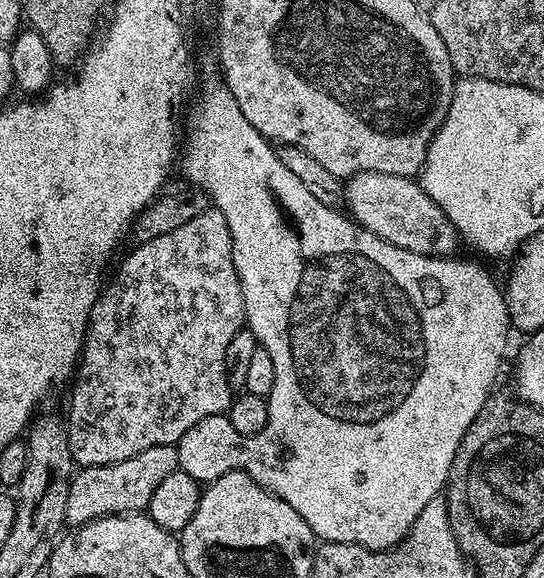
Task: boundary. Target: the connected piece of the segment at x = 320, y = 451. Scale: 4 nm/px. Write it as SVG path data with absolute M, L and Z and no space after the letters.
M224 80L203 82L201 94L195 97L192 98L193 106L189 109L189 126L186 129L184 126L183 129L183 156L179 161L179 173L181 169L182 175L189 180L186 182L203 190L208 195L212 208L227 219L233 240L235 271L239 275L243 291L245 325L257 337L258 346L265 349L267 355L271 355L271 363L275 363L275 387L271 387L267 398L267 427L255 435L239 435L239 431L231 427L229 418L225 415L199 419L191 431L177 440L180 472L191 475L199 483L208 483L227 475L233 469L242 469L251 475L251 479L255 479L255 483L279 499L291 503L291 507L295 507L295 511L307 519L307 527L311 527L314 538L322 542L364 545L366 549L378 551L400 546L415 519L419 519L423 507L427 507L431 499L442 496L449 480L455 451L459 451L463 435L472 427L475 415L479 415L483 403L494 392L493 384L497 381L501 356L505 353L505 340L511 334L509 308L505 305L505 295L499 288L499 281L479 262L464 261L461 255L432 257L395 247L379 239L379 235L371 235L371 231L350 219L340 208L332 209L319 203L319 199L315 199L315 195L311 195L311 191L303 187L302 181L283 164L280 152L263 134L255 131L251 123L247 123L247 118L239 109L239 103L235 103L235 95L231 95Z

